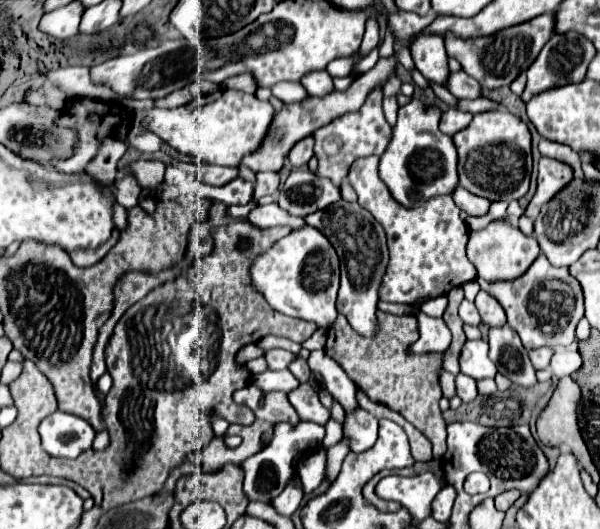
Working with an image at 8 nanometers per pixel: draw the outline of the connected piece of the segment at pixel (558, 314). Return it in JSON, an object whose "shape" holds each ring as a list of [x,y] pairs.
{"shape":[[[538,255],[532,267],[528,267],[528,273],[524,273],[524,277],[516,277],[516,281],[476,281],[504,307],[508,325],[520,335],[526,349],[570,345],[576,341],[574,331],[576,323],[584,317],[584,299],[580,283],[568,273],[566,267],[554,267],[544,255]]]}

